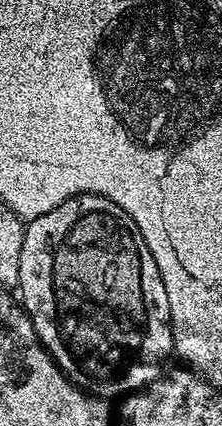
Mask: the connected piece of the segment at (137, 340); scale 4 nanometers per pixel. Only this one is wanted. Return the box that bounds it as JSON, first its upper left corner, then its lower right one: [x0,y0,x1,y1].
[17,195,173,397]

